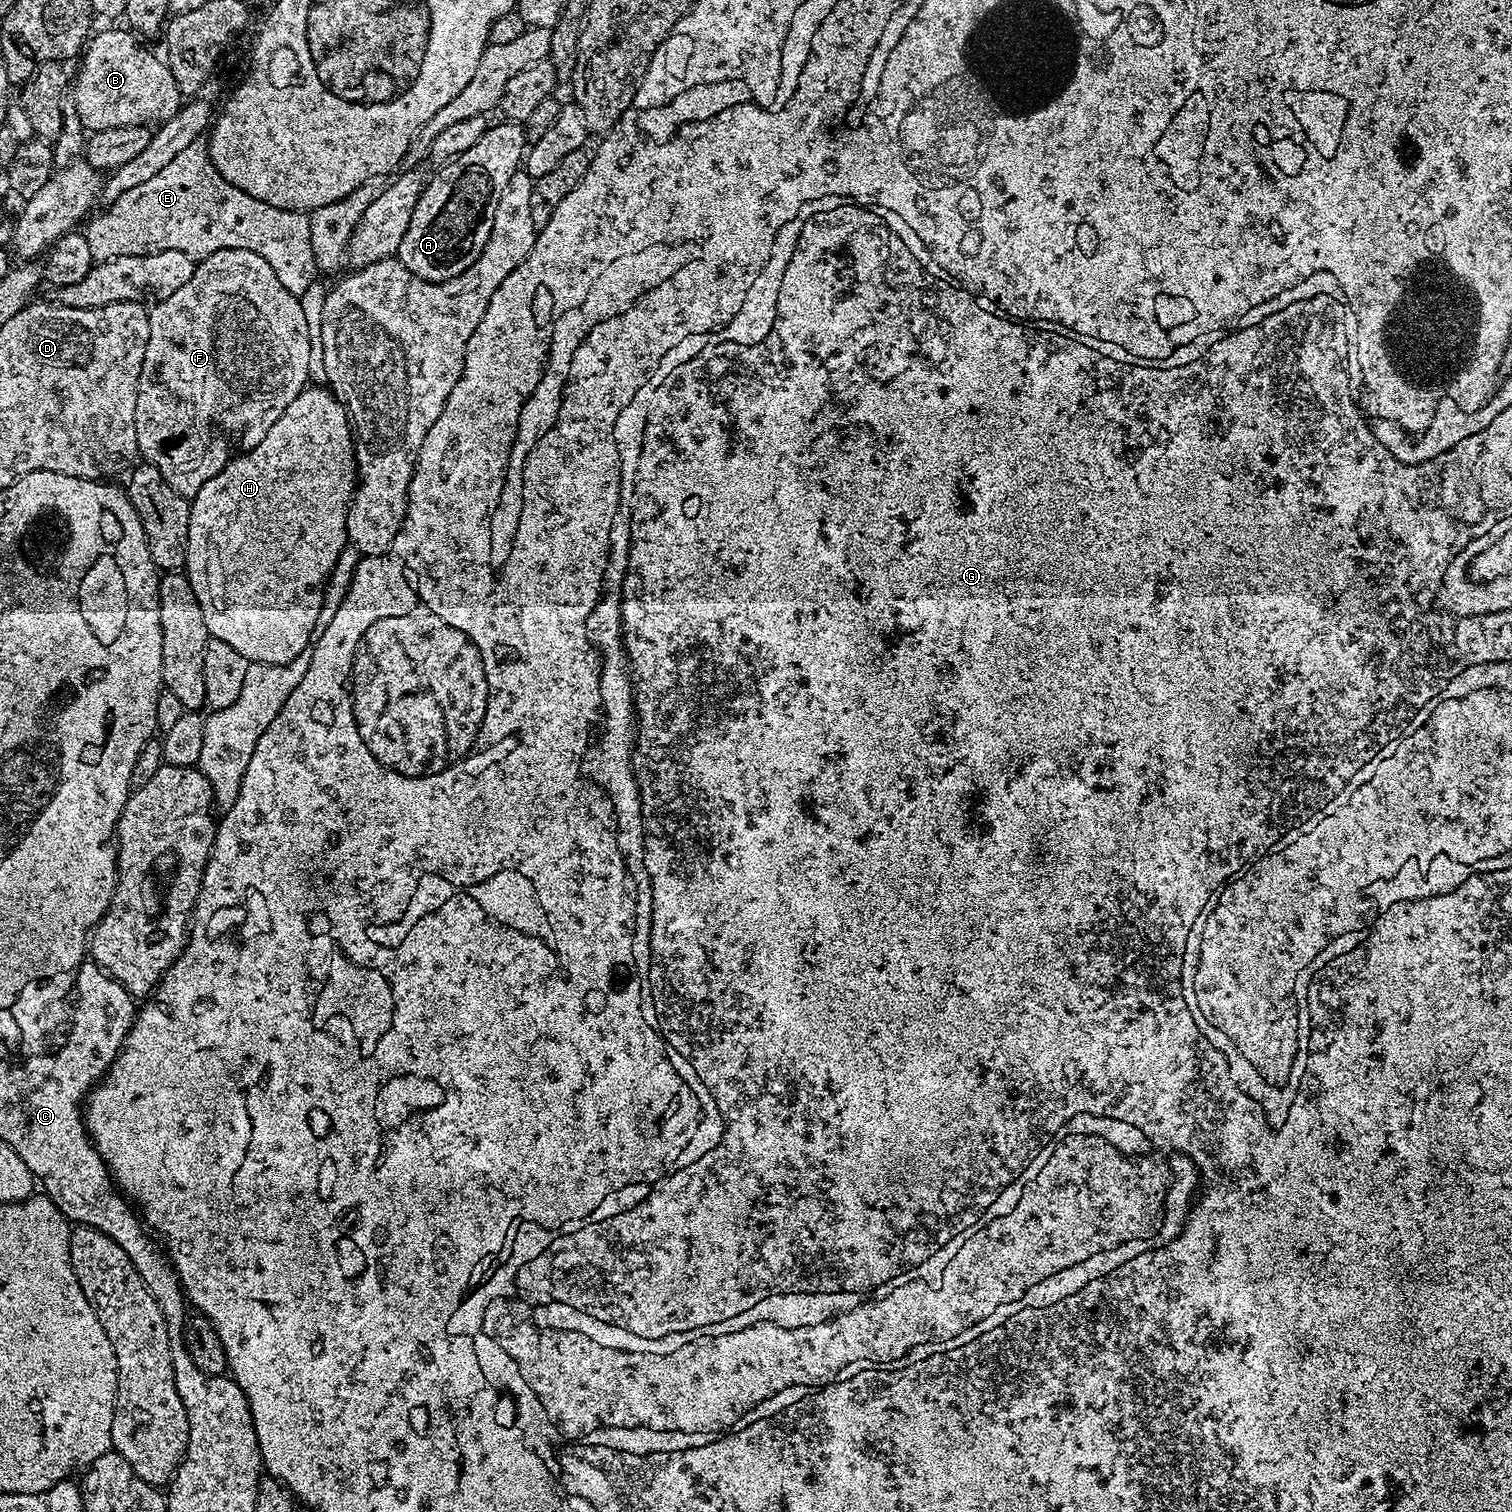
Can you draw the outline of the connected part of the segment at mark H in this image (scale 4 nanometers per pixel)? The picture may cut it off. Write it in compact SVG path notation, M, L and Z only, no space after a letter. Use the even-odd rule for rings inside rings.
M306 386L286 406L282 418L266 430L266 438L258 442L248 452L233 456L226 467L210 482L206 482L191 497L188 510L188 540L184 544L183 571L190 582L190 590L194 590L194 598L202 612L202 622L206 626L209 637L226 642L226 646L234 646L238 654L242 654L253 664L291 664L299 661L309 651L314 640L316 614L320 610L320 600L316 597L316 587L327 578L340 556L340 551L346 548L346 514L348 501L354 491L354 457L352 455L352 438L348 427L348 416L344 408L337 403L335 396L327 387L312 388Z

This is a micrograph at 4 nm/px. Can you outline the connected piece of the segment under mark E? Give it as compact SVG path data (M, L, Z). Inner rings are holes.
M200 142L186 146L186 150L175 156L163 170L158 170L154 178L126 190L126 194L111 201L107 207L105 212L97 211L87 221L88 229L84 232L84 240L88 243L87 255L96 262L113 260L119 256L158 254L162 251L178 251L189 256L193 262L199 262L220 250L250 250L258 254L258 258L266 260L278 282L282 282L284 289L297 298L303 297L303 292L312 284L312 272L317 271L310 250L308 216L302 212L274 208L261 200L255 200L251 191L244 189L243 192L240 186L227 184L210 171L205 145Z

